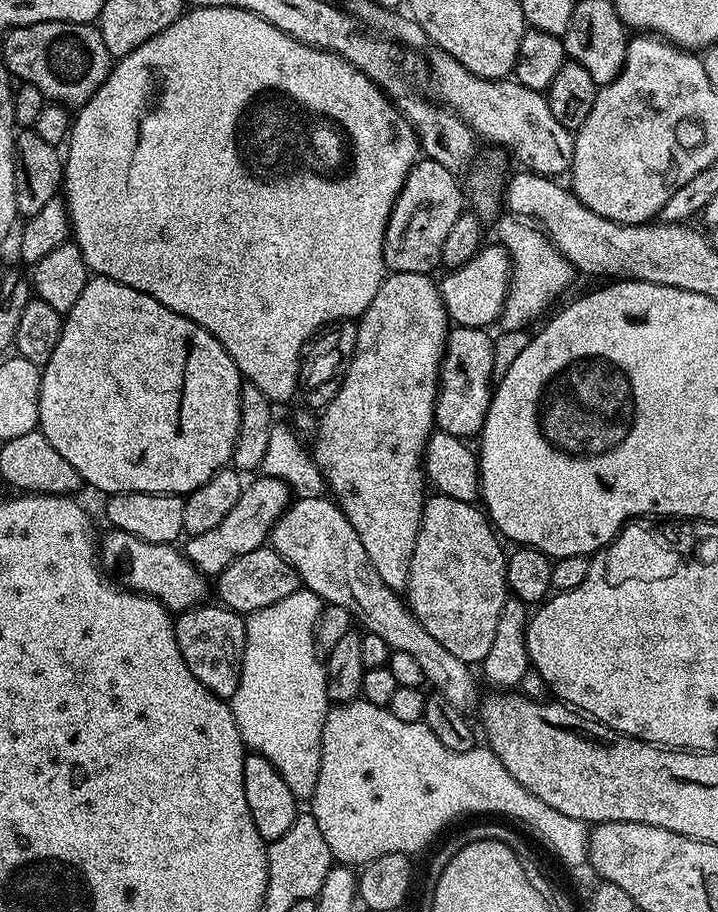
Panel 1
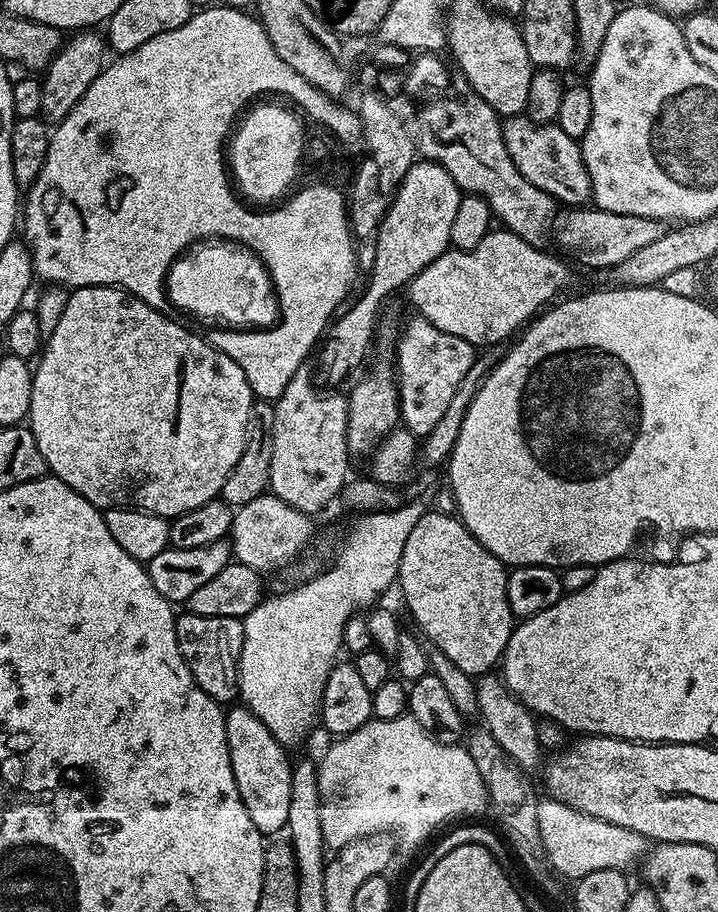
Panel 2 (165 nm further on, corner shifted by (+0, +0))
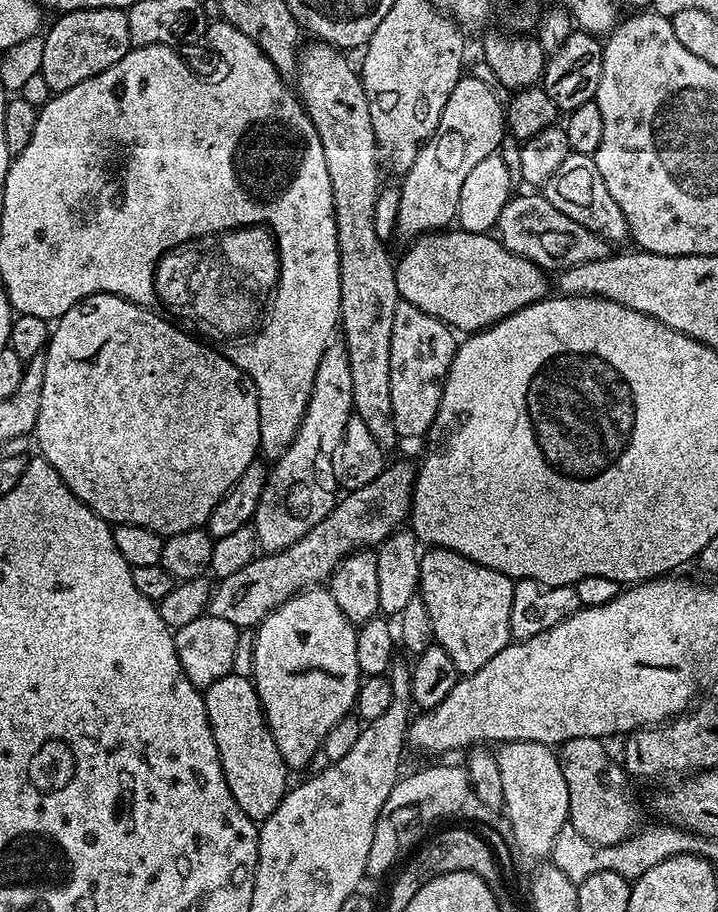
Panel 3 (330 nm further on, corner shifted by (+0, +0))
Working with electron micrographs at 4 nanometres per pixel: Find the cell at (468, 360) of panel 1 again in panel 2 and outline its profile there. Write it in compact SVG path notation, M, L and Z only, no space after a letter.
M419 314L400 332L396 340L394 379L400 395L400 424L422 438L434 430L442 414L450 406L466 370L476 361L478 352L473 344L432 325Z

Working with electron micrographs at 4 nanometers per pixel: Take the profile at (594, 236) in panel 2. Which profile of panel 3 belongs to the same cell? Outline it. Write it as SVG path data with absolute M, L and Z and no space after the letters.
M542 194L513 195L500 215L498 239L514 254L528 259L543 270L573 268L575 264L594 262L610 255L609 241L602 239L594 230L586 230L586 226L574 222L574 218L566 218L566 214L550 206Z

